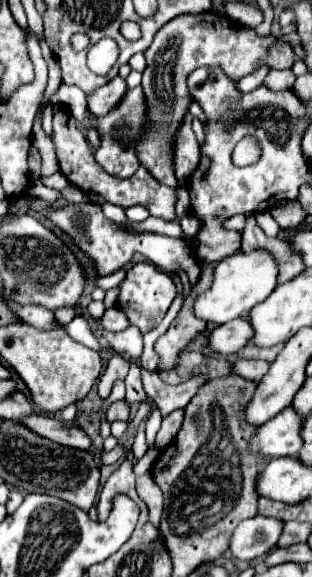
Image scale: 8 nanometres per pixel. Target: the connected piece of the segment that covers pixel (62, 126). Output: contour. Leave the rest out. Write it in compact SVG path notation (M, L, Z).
M58 111L54 115L54 145L56 145L56 155L60 163L60 171L68 177L72 185L82 189L84 193L98 193L106 197L106 201L120 205L120 207L132 207L132 205L142 205L150 211L152 217L160 217L164 221L176 221L176 189L170 189L162 183L158 183L142 165L130 179L118 179L108 175L92 155L92 147L88 145L82 129L68 117L64 111Z

